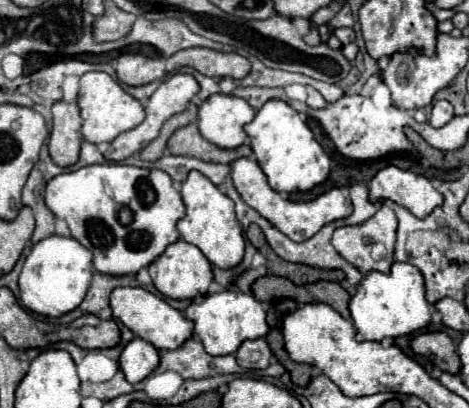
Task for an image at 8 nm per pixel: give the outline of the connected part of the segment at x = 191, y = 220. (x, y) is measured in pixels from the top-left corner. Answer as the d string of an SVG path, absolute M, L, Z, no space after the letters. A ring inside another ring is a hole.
M190 171L186 181L182 183L182 199L186 205L186 217L178 221L180 237L192 245L196 245L204 257L220 267L220 269L232 269L242 261L244 255L244 235L242 227L234 213L234 203L224 193L218 191L218 187L200 171Z

